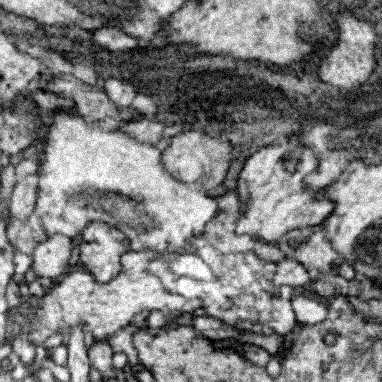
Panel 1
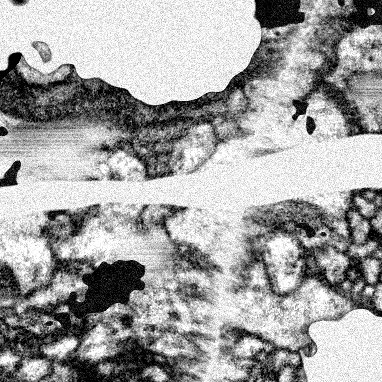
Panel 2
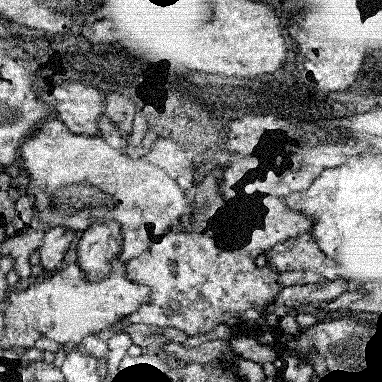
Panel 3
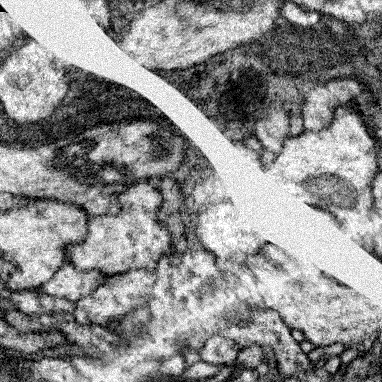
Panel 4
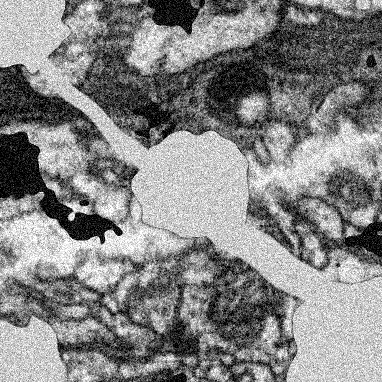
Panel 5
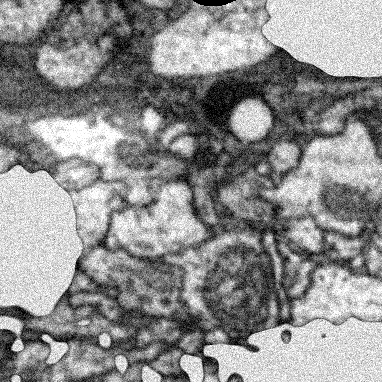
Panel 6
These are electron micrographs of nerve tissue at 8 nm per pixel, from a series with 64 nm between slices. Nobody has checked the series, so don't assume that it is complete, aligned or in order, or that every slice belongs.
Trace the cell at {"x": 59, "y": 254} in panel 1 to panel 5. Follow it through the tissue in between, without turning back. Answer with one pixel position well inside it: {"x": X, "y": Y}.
{"x": 329, "y": 222}

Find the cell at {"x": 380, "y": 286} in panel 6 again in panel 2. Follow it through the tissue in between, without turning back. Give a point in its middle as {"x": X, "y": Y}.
{"x": 313, "y": 313}

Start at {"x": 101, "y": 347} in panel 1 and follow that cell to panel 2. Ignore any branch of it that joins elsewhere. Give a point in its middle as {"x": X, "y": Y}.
{"x": 286, "y": 377}

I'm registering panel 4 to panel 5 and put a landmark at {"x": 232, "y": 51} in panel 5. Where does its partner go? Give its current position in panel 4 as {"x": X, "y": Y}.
{"x": 243, "y": 48}

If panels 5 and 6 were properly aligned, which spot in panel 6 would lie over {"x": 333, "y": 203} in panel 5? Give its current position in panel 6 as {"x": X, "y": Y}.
{"x": 317, "y": 216}

